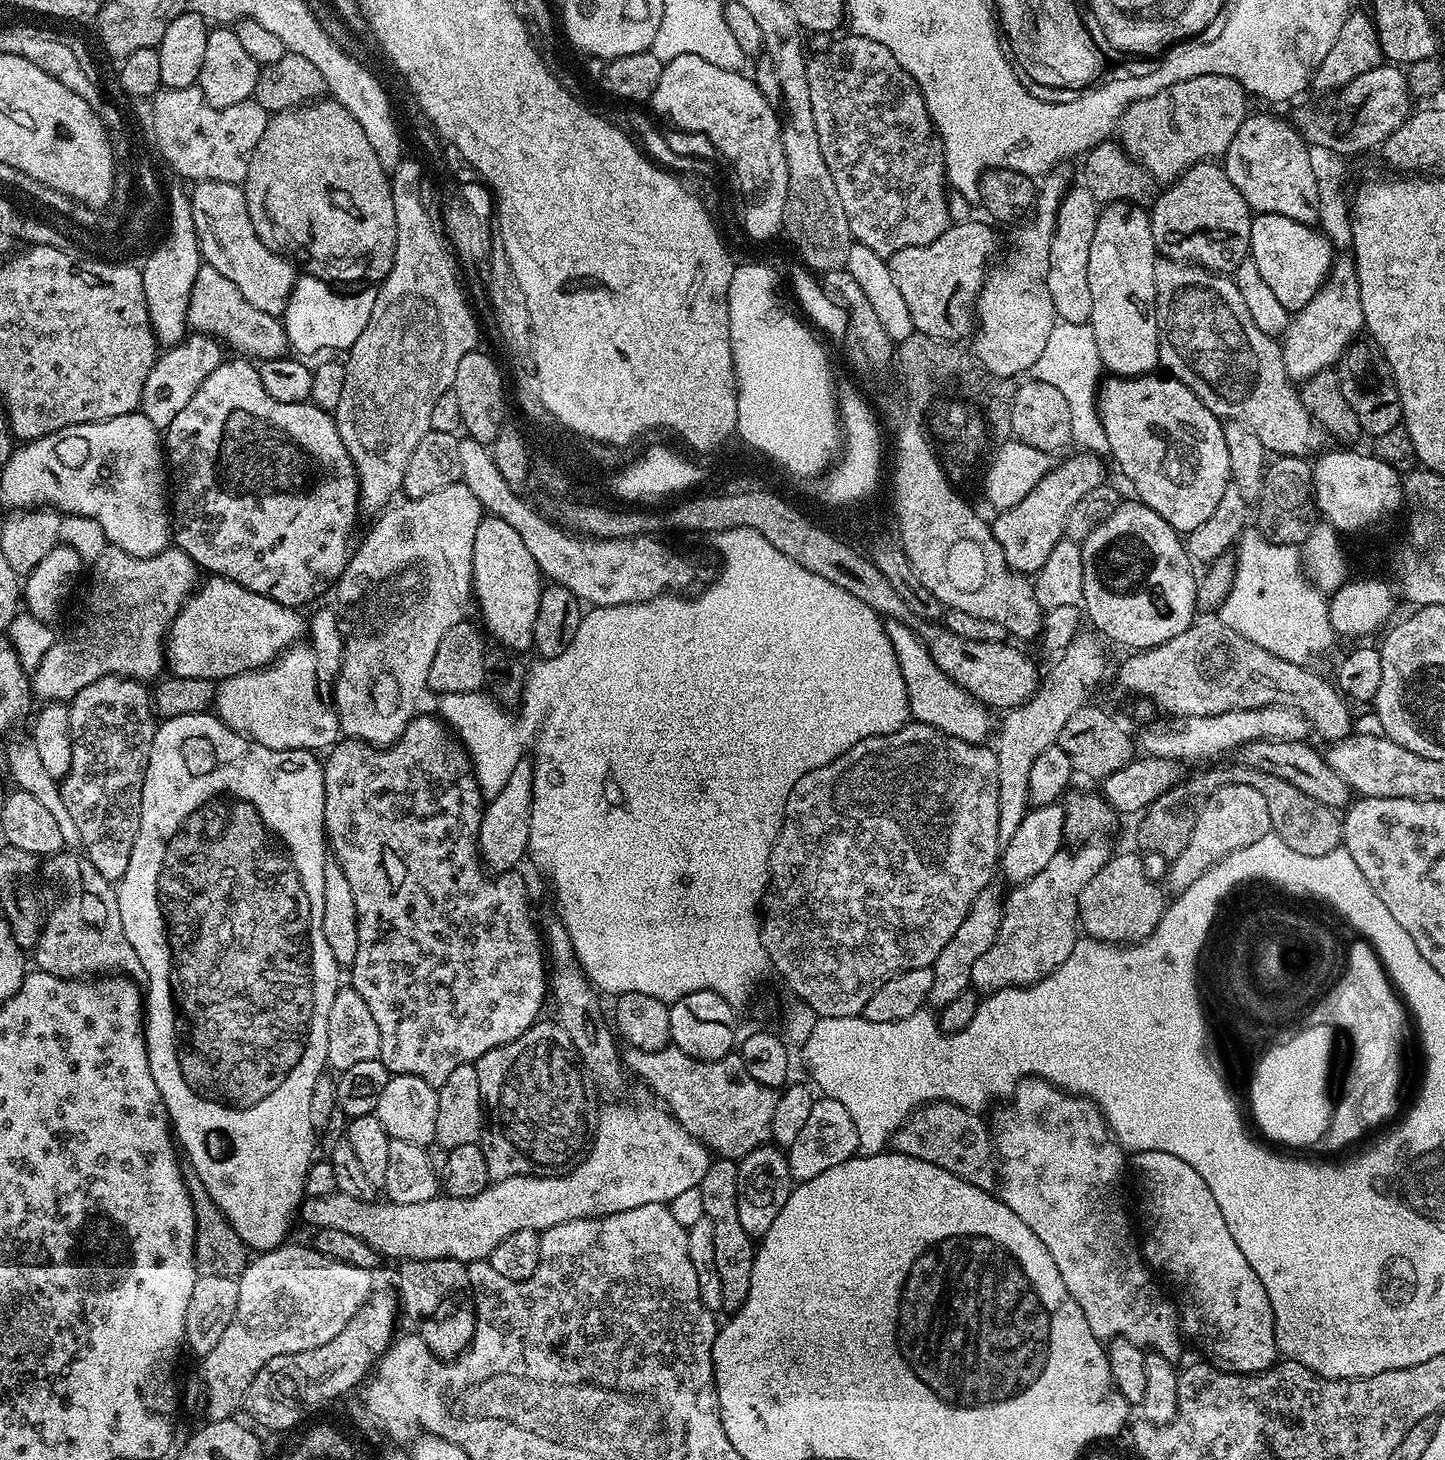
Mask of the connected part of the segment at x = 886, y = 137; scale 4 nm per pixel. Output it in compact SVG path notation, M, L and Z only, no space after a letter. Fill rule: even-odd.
M855 34L847 35L841 40L833 39L828 47L819 49L815 53L816 57L808 60L810 107L814 109L814 126L818 126L818 142L822 145L822 158L825 159L826 166L830 166L830 177L834 178L834 186L838 189L842 210L846 210L846 222L852 231L853 241L862 246L870 246L870 250L874 250L874 254L887 258L898 254L898 250L906 250L906 246L926 246L930 242L934 242L934 238L938 238L953 223L954 217L948 213L949 193L946 191L944 175L944 147L940 145L936 126L926 110L926 102L911 74L898 64L898 60L886 46L871 41L870 38Z

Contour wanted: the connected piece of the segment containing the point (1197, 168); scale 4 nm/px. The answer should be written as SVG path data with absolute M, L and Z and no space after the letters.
M1216 162L1195 164L1190 170L1167 185L1168 188L1159 193L1155 204L1151 205L1152 233L1156 243L1157 253L1161 257L1183 262L1185 264L1199 264L1201 268L1207 268L1210 272L1221 274L1235 273L1242 261L1249 259L1250 253L1250 226L1254 215L1253 209L1248 207L1246 198L1230 182L1223 167Z

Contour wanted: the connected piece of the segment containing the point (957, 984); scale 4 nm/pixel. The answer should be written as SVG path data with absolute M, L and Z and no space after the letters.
M999 883L987 884L982 890L982 894L978 894L978 898L974 898L966 918L962 918L962 926L958 926L954 938L950 938L950 942L946 942L946 946L942 946L942 954L938 954L936 961L931 964L934 986L930 986L927 1001L929 1005L937 1004L938 1007L944 1008L947 1004L954 1003L964 991L969 991L974 962L978 962L978 958L982 958L982 954L986 954L986 950L990 950L994 938L998 938L998 930L1004 917L1002 905L1006 899L1006 888L1003 883L1000 883L1001 885Z

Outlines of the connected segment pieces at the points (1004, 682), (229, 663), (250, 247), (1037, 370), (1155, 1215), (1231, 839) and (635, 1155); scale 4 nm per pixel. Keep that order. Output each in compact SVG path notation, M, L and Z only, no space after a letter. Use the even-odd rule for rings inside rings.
M920 622L914 631L926 646L934 666L942 670L958 686L965 688L976 700L989 709L1011 710L1024 704L1040 686L1042 672L1024 652L1011 648L1008 642L976 641L952 633L940 622Z
M209 575L207 579L180 607L168 630L166 664L171 675L219 682L227 676L267 668L279 653L293 647L303 632L305 635L306 620L297 609L254 594L224 576Z
M202 180L191 189L192 217L196 237L200 239L200 255L203 263L218 274L230 278L238 290L242 290L245 304L262 310L265 316L283 317L288 296L296 285L298 272L292 269L291 259L279 252L272 252L258 238L254 222L250 222L243 187L230 182Z
M1060 320L1053 326L1050 338L1046 342L1046 349L1037 362L1034 362L1030 373L1033 379L1047 382L1065 395L1070 406L1073 443L1079 449L1099 456L1110 454L1105 427L1102 426L1099 413L1099 385L1103 372L1104 367L1091 325L1066 323Z
M1162 1150L1136 1152L1130 1164L1140 1171L1140 1196L1144 1199L1144 1216L1148 1219L1148 1233L1142 1236L1145 1261L1156 1270L1169 1268L1172 1272L1184 1272L1188 1279L1178 1299L1183 1335L1187 1339L1189 1336L1208 1355L1205 1357L1221 1369L1245 1374L1265 1372L1278 1360L1274 1310L1266 1286L1262 1286L1262 1278L1254 1274L1254 1266L1246 1262L1244 1250L1234 1242L1234 1232L1227 1228L1218 1202L1214 1202L1214 1194L1210 1194L1210 1186L1206 1186L1202 1174L1198 1174L1190 1162L1182 1162L1182 1158Z
M1222 786L1222 790L1214 790L1210 798L1206 798L1206 806L1198 814L1194 822L1194 830L1190 834L1190 842L1186 842L1186 850L1178 854L1168 865L1166 888L1169 893L1187 893L1189 888L1196 887L1198 878L1206 874L1219 860L1225 860L1243 848L1250 848L1258 838L1272 832L1270 810L1266 810L1266 798L1258 794L1258 790L1250 786Z
M608 1104L600 1112L600 1117L595 1117L594 1128L596 1124L596 1137L593 1135L590 1140L590 1147L587 1149L586 1155L571 1170L565 1171L563 1174L533 1174L531 1176L515 1176L514 1178L506 1178L489 1183L488 1187L481 1190L476 1196L470 1197L454 1197L447 1194L437 1195L436 1199L430 1202L410 1202L409 1204L396 1204L387 1198L376 1198L371 1200L359 1200L358 1198L350 1198L350 1194L345 1192L335 1192L326 1198L307 1197L301 1203L298 1209L299 1219L304 1219L306 1223L313 1224L313 1229L334 1228L336 1230L346 1230L350 1234L354 1234L358 1238L362 1238L368 1244L376 1249L377 1253L388 1256L400 1256L401 1261L405 1260L458 1260L461 1262L471 1262L474 1260L483 1260L489 1256L494 1250L494 1246L498 1246L498 1242L502 1242L502 1238L506 1238L510 1234L514 1234L514 1230L534 1230L541 1233L550 1226L558 1226L562 1222L570 1222L571 1220L585 1220L591 1216L609 1216L610 1214L618 1214L622 1210L634 1210L638 1206L646 1206L647 1204L667 1205L670 1200L677 1198L678 1194L685 1193L691 1188L699 1188L702 1178L706 1174L706 1170L712 1165L714 1156L709 1149L704 1147L701 1140L695 1140L694 1137L685 1130L685 1128L672 1117L672 1113L663 1106L655 1106L656 1108L627 1108L624 1104Z

